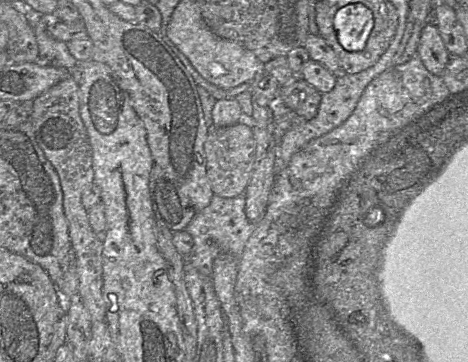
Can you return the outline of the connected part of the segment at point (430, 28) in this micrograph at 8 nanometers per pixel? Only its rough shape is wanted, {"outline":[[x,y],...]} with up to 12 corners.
{"outline":[[433,21],[422,30],[417,56],[443,75],[450,54]]}

